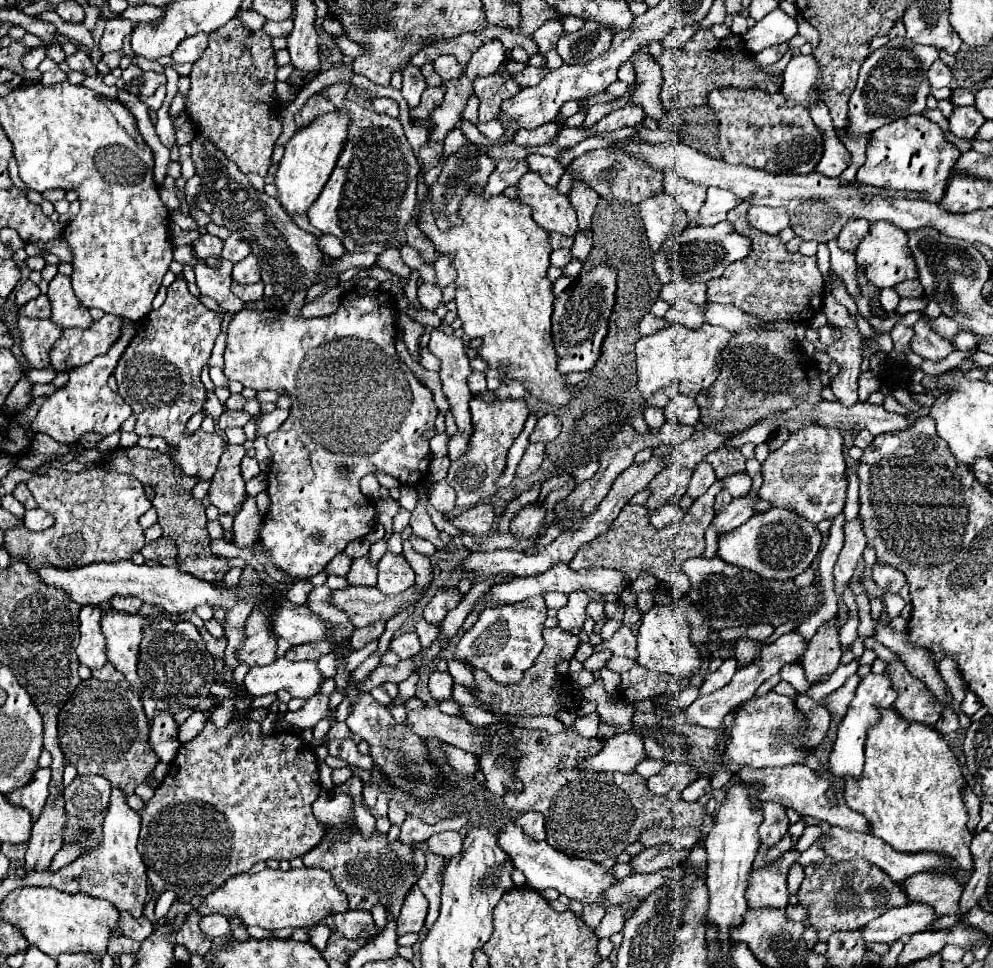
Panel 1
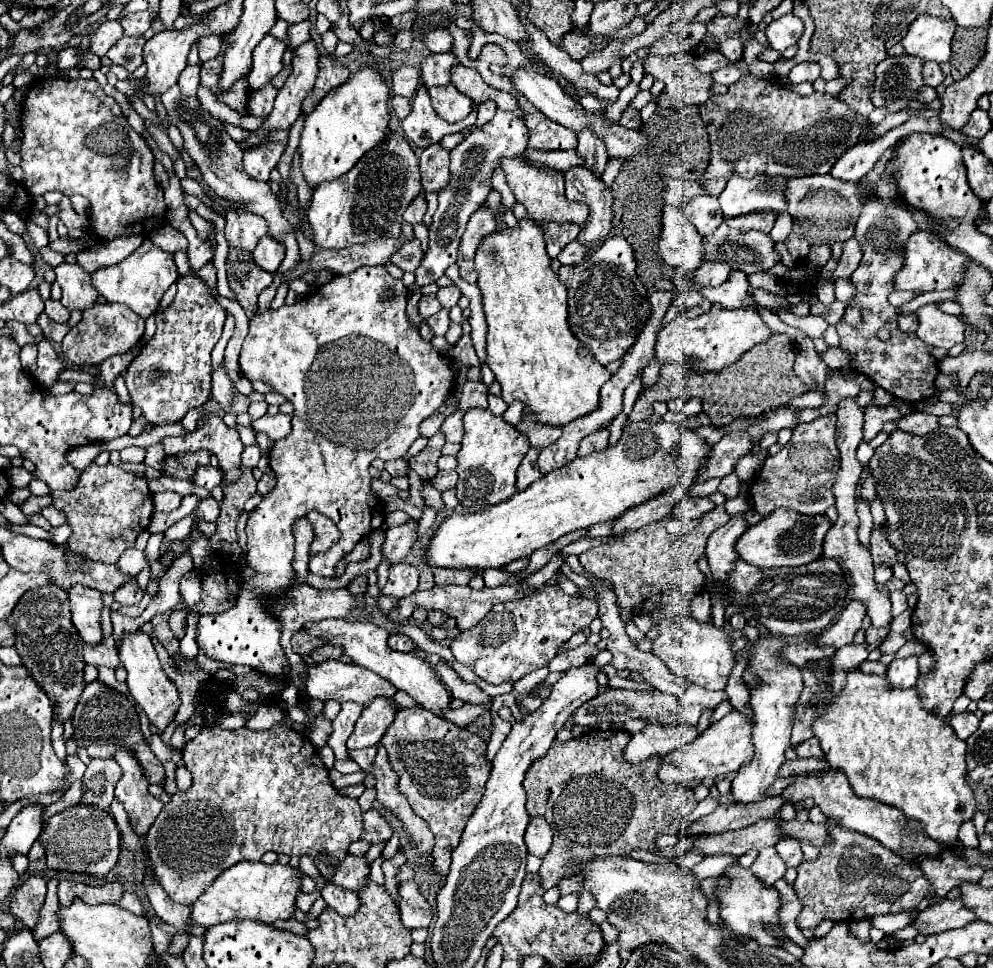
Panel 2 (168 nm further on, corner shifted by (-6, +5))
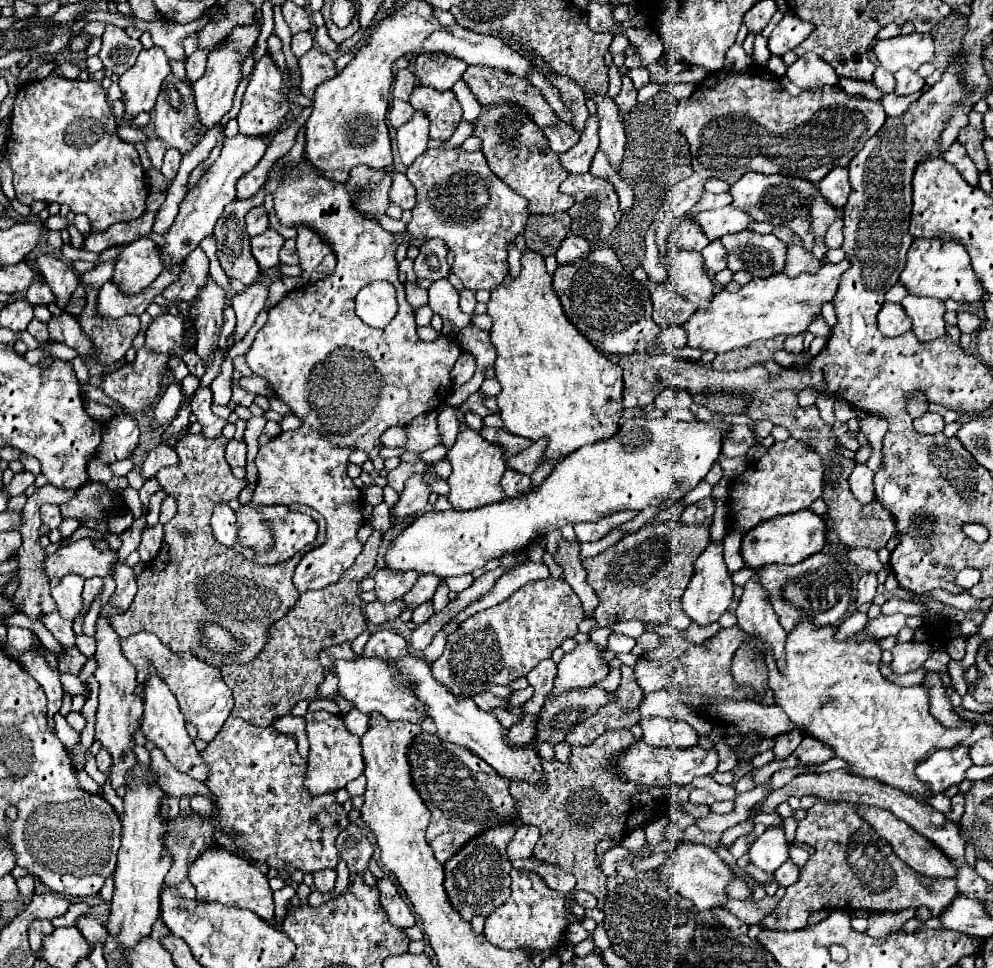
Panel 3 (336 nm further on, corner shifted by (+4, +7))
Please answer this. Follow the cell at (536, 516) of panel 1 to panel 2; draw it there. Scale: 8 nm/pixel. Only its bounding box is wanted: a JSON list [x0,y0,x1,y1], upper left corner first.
[426,423,710,569]

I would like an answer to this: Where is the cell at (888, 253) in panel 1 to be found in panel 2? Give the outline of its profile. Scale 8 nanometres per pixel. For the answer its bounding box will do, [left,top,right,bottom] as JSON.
[894,231,968,293]

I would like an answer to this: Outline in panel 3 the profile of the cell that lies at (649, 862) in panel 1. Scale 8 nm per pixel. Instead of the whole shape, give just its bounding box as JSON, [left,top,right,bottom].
[788,841,809,869]

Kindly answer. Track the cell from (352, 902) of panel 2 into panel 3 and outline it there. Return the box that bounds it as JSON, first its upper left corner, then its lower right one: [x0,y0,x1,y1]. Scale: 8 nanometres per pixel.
[314,871,336,893]

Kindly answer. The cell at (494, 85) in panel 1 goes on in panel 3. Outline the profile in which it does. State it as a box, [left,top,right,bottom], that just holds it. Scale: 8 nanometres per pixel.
[443,123,473,149]

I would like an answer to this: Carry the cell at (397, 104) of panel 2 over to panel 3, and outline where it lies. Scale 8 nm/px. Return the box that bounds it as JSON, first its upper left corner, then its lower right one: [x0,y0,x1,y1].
[388,99,414,127]

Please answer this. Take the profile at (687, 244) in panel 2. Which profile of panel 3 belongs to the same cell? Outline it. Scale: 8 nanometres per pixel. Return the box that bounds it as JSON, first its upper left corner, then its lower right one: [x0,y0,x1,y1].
[666,243,714,307]

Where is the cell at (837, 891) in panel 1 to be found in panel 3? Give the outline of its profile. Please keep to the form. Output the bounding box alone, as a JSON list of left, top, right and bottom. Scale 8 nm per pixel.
[760,803,958,931]

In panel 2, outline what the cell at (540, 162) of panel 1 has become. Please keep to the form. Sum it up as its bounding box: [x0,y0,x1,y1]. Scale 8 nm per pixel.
[564,167,612,249]

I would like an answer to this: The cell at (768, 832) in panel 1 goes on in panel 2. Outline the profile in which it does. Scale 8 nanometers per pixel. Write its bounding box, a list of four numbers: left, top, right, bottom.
[776,839,802,867]

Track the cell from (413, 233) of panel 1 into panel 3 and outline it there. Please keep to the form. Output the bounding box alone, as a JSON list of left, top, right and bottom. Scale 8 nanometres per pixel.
[390,171,416,209]

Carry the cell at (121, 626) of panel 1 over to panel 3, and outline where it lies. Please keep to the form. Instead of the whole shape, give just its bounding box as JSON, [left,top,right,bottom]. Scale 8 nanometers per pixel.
[142,665,208,781]

